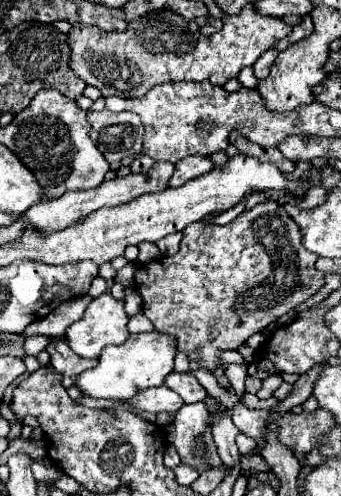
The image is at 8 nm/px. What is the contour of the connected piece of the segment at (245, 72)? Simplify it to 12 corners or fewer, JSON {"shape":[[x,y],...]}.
{"shape":[[244,67],[236,79],[242,87],[254,89],[256,77],[252,67]]}

